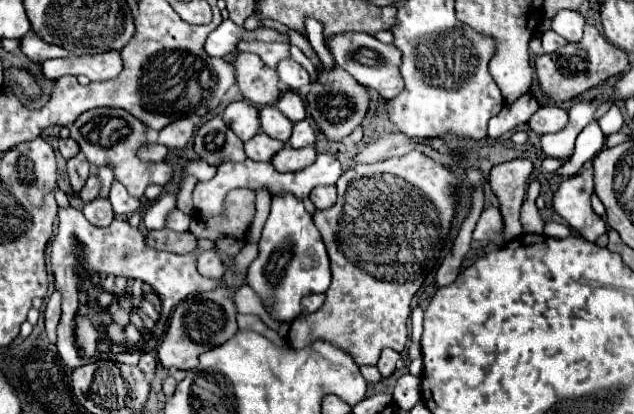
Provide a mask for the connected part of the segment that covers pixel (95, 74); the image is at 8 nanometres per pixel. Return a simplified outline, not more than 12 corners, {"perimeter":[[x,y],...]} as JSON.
{"perimeter":[[118,51],[100,57],[48,59],[42,71],[52,81],[86,75],[106,81],[122,71]]}

